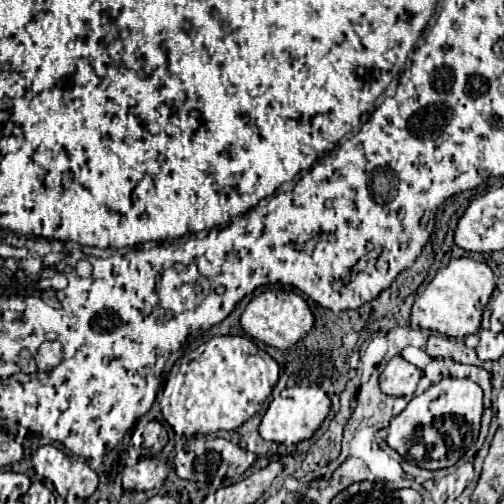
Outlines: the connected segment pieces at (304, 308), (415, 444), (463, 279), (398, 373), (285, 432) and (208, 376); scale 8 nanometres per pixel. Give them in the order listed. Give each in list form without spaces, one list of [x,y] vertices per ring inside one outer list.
[[[267,289],[253,297],[249,305],[245,307],[241,315],[241,327],[245,333],[265,345],[277,347],[277,349],[289,349],[293,347],[303,335],[307,335],[313,327],[313,313],[305,299],[293,291],[273,291]]]
[[[445,377],[425,393],[413,397],[403,413],[391,419],[385,441],[401,457],[421,469],[445,469],[455,465],[477,441],[483,415],[483,391],[471,379]]]
[[[451,259],[437,271],[431,283],[421,295],[415,297],[411,310],[410,326],[415,329],[431,329],[449,337],[465,337],[481,329],[483,309],[495,289],[495,273],[489,265],[475,259]]]
[[[395,355],[383,369],[379,377],[381,391],[385,395],[397,395],[397,397],[413,397],[417,381],[421,379],[421,371],[407,363],[401,355]]]
[[[317,385],[311,387],[291,387],[291,389],[283,389],[279,397],[275,397],[263,419],[259,425],[259,435],[265,441],[275,441],[275,443],[283,443],[283,445],[293,445],[299,443],[303,439],[313,437],[313,433],[319,429],[319,425],[323,423],[323,419],[327,417],[331,407],[329,397],[325,395],[325,391]]]
[[[241,336],[215,337],[199,349],[185,351],[178,363],[166,378],[160,401],[163,419],[175,431],[175,443],[185,443],[197,433],[241,427],[261,409],[279,379],[277,361]]]

